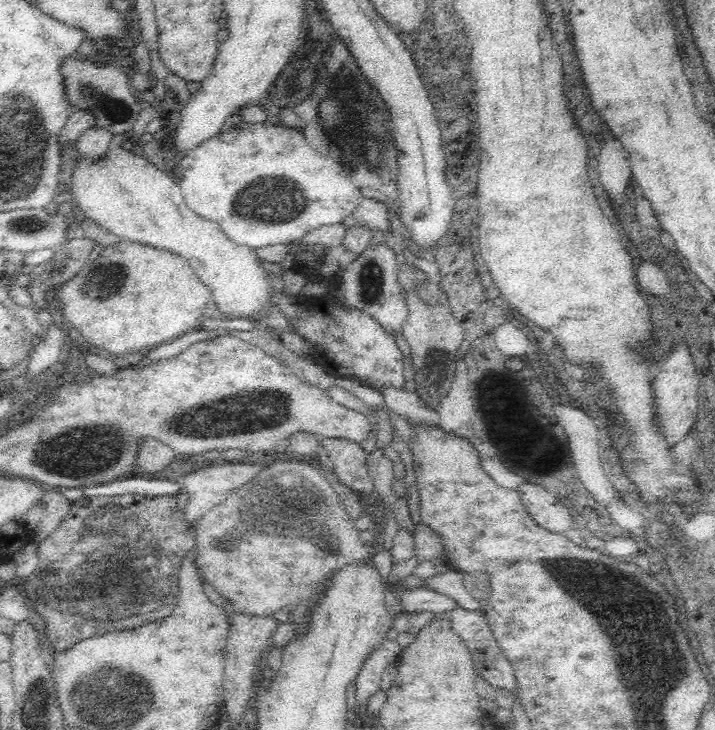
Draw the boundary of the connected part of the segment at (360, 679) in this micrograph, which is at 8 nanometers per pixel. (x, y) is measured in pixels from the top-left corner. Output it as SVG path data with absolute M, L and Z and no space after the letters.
M386 640L370 653L355 680L356 693L354 708L357 712L363 712L370 702L372 696L376 696L381 691L382 673L390 666L396 663L400 647L393 641Z

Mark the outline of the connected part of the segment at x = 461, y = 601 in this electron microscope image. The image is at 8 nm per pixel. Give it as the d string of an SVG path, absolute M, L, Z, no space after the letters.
M454 569L438 574L434 578L428 578L426 589L444 594L456 601L457 607L470 610L472 612L484 612L483 602L478 601L468 593L464 586L464 574Z

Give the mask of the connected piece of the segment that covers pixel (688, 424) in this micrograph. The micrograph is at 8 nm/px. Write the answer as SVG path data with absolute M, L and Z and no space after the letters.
M685 342L674 344L665 361L657 361L659 366L653 378L653 393L655 400L655 416L659 422L659 430L665 434L668 444L674 446L680 442L694 426L698 412L698 378L692 355Z

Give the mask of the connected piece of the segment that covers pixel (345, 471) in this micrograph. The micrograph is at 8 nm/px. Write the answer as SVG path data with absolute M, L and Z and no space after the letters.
M323 437L320 443L337 481L356 492L372 492L374 485L367 471L367 454L358 442Z

